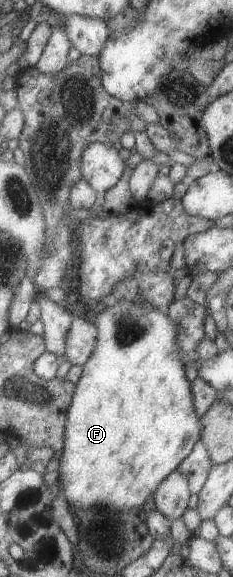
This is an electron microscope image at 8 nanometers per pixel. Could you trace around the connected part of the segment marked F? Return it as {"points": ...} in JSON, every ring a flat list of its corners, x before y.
{"points":[[118,300,111,306,106,306,104,310,96,315,94,327,97,331,97,342,89,355,87,362,81,366,79,380,75,383,75,388,66,412,64,424,64,437,61,455,58,459,57,475,60,481,64,499,67,505,75,512,80,509,88,509,90,505,106,507,110,511,119,514,138,514,138,510,144,505,144,501,150,497,158,487,158,484,172,471,178,467,193,448,194,442,201,437,200,423,195,412,195,407,191,401,191,384,185,376,185,367,182,365,177,355,178,347,175,344,175,326,173,321,167,316,157,311,155,307,144,302,125,302]]}

